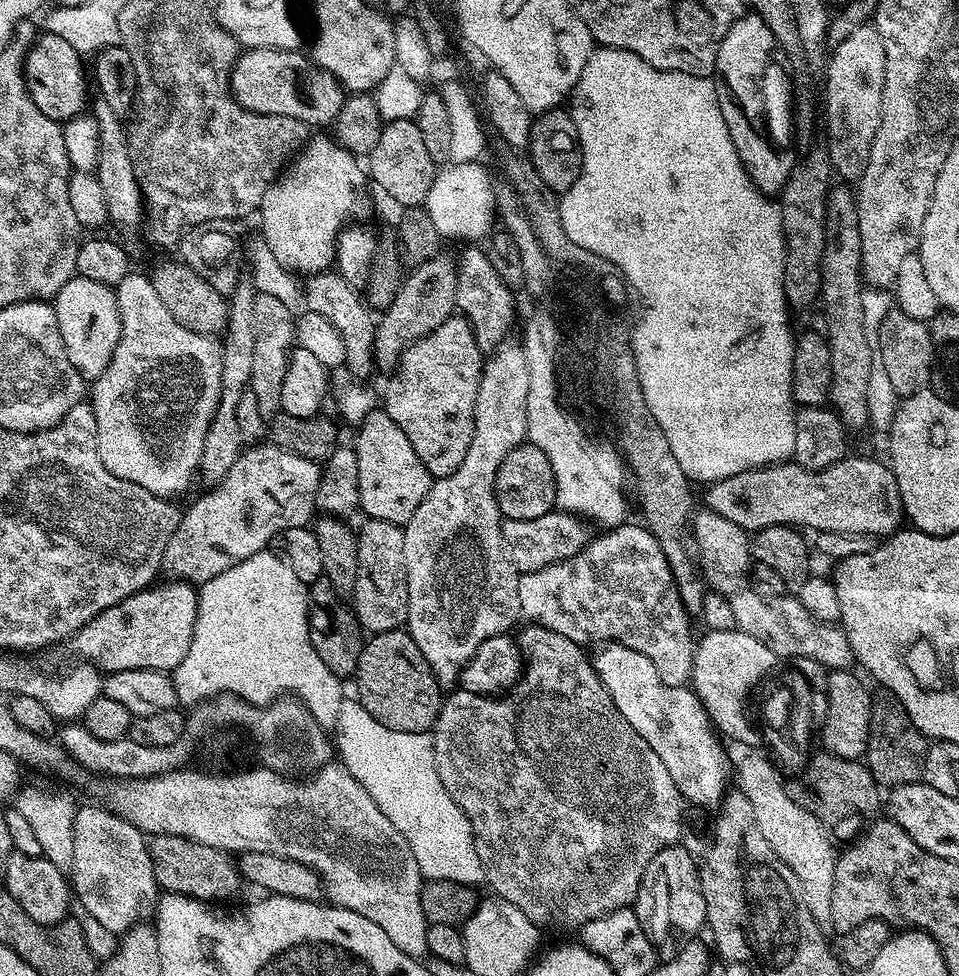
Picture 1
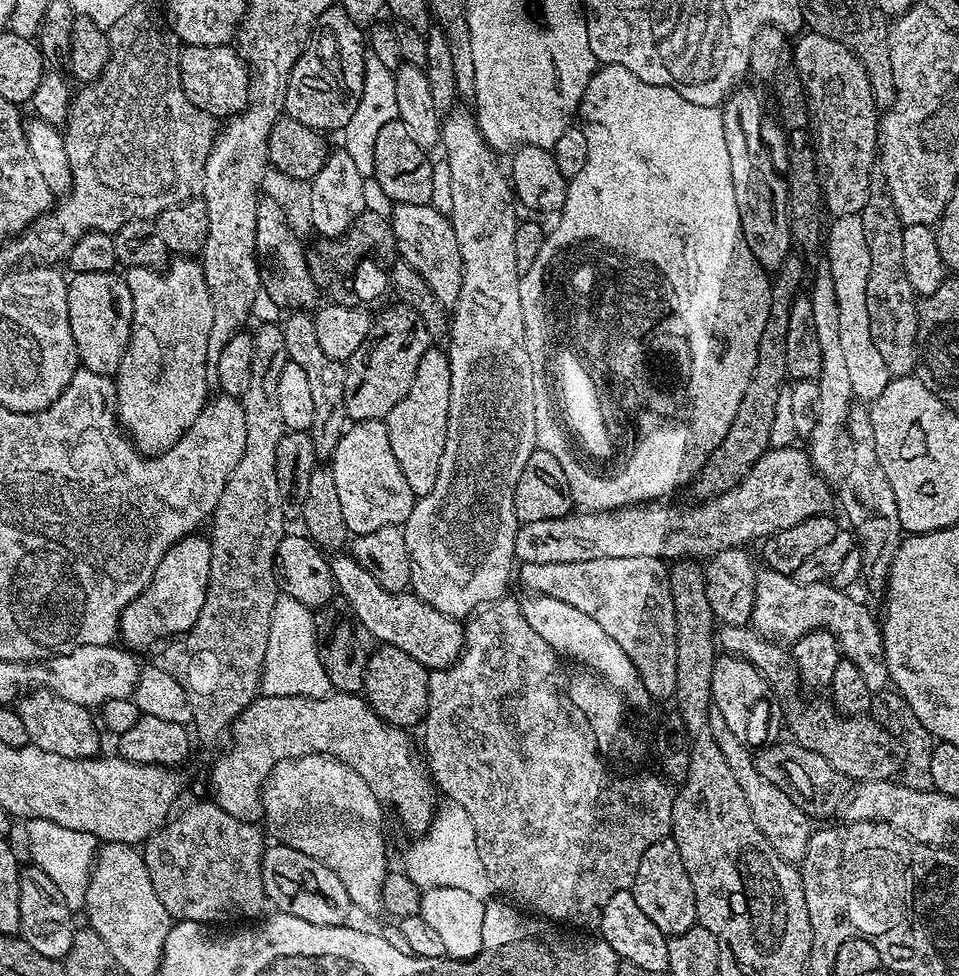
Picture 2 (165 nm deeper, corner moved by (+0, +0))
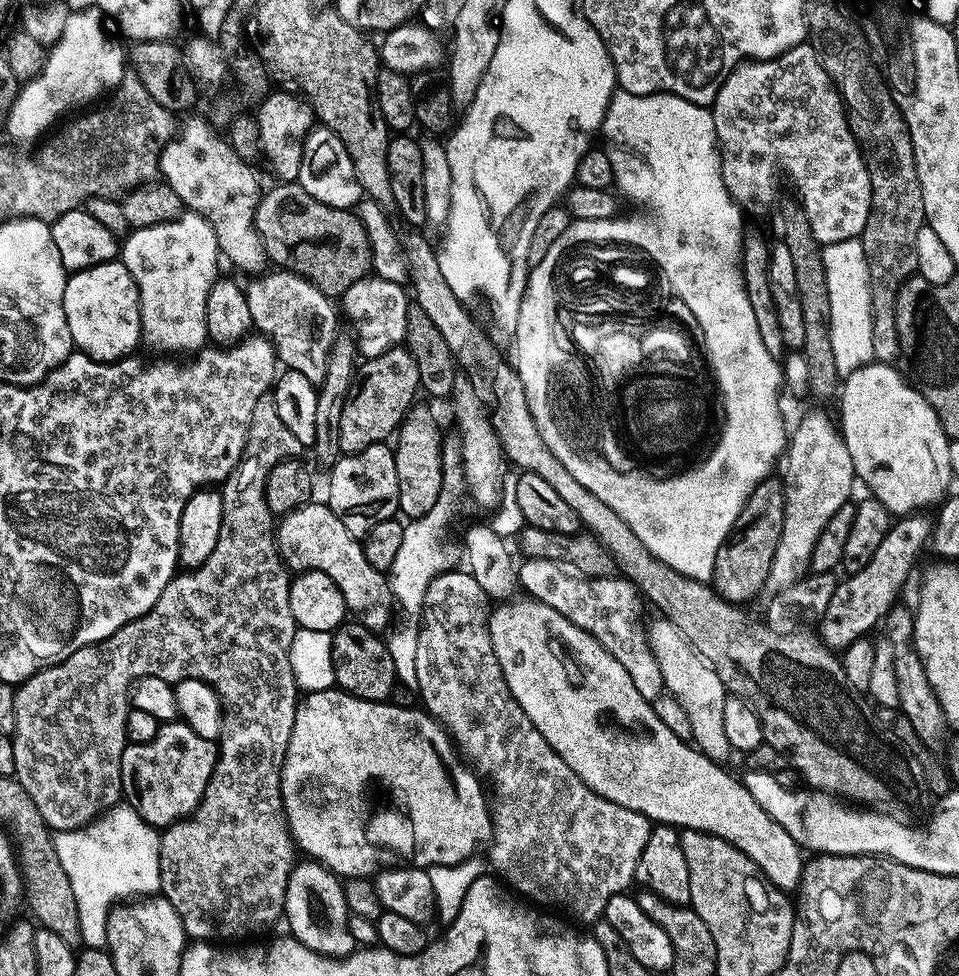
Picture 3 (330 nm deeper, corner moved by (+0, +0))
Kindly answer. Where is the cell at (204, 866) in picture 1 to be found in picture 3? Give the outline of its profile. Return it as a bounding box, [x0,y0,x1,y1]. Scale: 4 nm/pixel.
[10,394,302,942]

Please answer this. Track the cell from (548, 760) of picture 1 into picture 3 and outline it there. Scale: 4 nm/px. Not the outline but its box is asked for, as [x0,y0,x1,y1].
[415,570,653,925]

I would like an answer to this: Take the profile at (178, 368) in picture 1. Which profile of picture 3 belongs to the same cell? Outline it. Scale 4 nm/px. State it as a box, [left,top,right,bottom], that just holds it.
[122,210,221,353]

